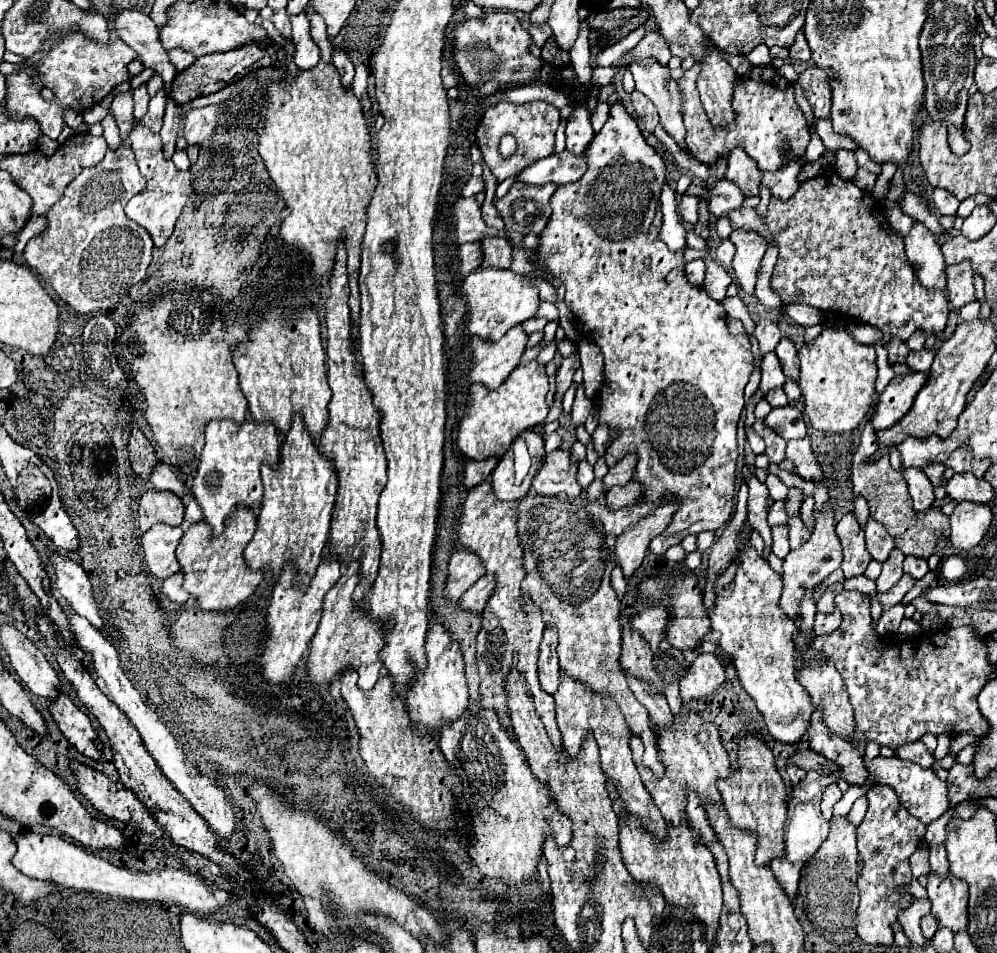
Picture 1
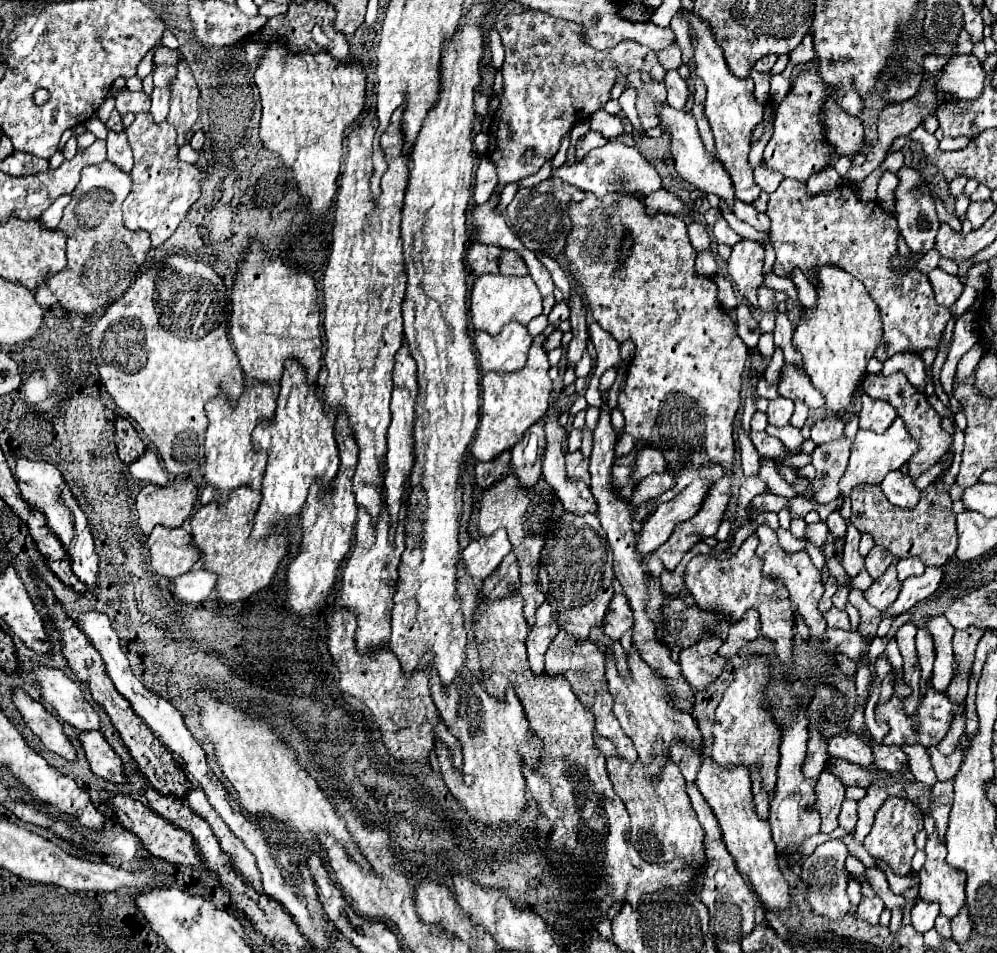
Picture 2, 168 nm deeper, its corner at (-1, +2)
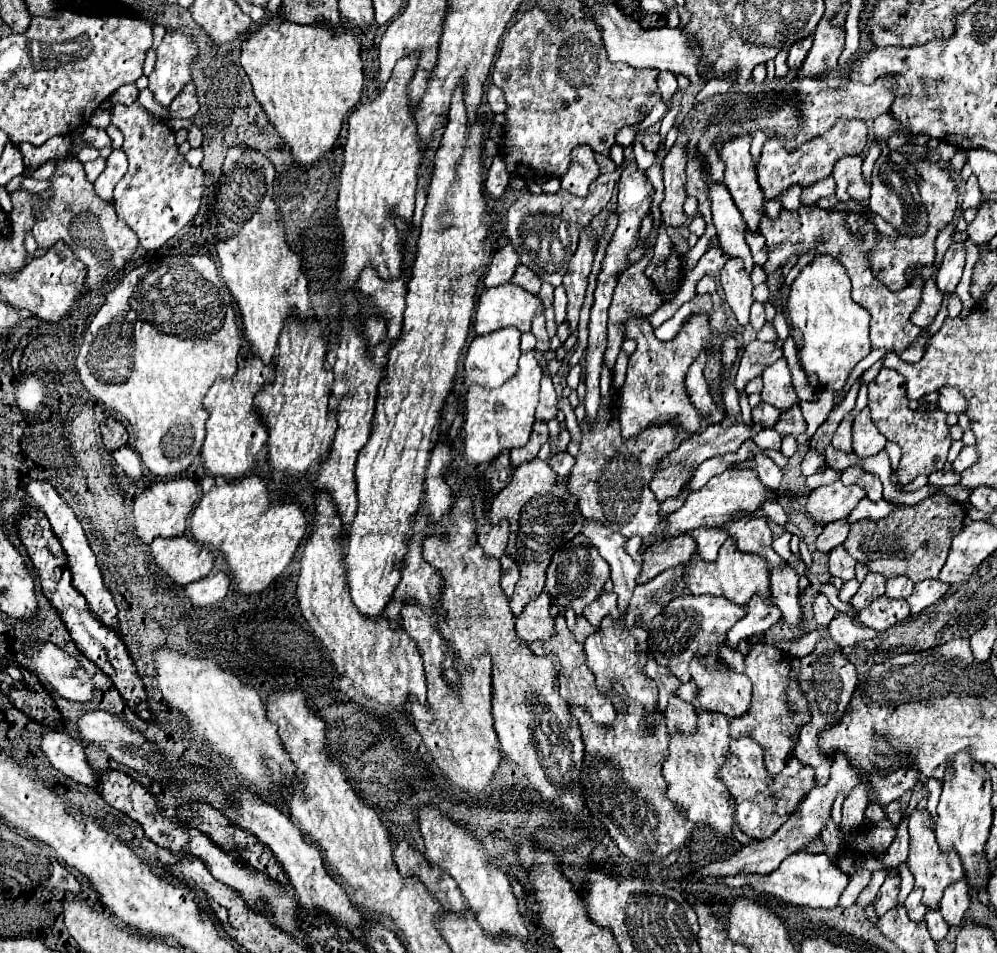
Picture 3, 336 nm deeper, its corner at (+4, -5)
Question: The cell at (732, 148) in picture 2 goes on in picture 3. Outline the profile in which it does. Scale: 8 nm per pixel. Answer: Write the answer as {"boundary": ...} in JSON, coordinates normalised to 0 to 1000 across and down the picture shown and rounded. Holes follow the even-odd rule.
{"boundary":[[[736,144],[736,146],[722,146],[718,150],[720,165],[726,169],[726,194],[732,198],[732,205],[742,219],[748,236],[752,242],[760,242],[762,228],[766,226],[764,213],[766,205],[758,188],[756,171],[752,165],[752,148],[754,144]]]}

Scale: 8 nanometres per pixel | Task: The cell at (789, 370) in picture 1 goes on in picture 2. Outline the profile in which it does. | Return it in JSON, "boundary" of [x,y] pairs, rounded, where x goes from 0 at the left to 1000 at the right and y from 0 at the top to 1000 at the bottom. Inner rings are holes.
{"boundary":[[[787,384],[785,399],[783,399],[779,411],[781,411],[781,416],[791,418],[795,422],[797,420],[807,422],[811,430],[817,430],[817,428],[825,426],[825,413],[819,407],[815,407],[813,399],[807,392],[799,390],[797,384]]]}

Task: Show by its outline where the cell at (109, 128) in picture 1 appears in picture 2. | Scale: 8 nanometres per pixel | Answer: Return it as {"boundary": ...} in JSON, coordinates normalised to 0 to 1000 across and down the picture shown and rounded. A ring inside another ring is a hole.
{"boundary":[[[109,139],[109,143],[107,143],[107,168],[111,172],[115,172],[119,178],[123,178],[127,183],[131,180],[133,162],[131,162],[131,155],[129,155],[125,139],[121,139],[121,141]]]}

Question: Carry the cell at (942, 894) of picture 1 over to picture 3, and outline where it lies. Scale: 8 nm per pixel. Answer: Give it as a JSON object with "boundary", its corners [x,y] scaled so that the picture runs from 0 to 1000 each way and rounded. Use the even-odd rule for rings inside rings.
{"boundary":[[[917,851],[915,857],[913,857],[913,897],[909,901],[909,908],[911,912],[915,914],[917,918],[917,931],[919,933],[925,933],[927,935],[927,941],[925,941],[925,948],[933,954],[941,954],[941,948],[947,939],[947,933],[953,931],[955,927],[961,927],[965,920],[967,920],[967,912],[963,908],[963,901],[957,893],[953,895],[945,895],[941,885],[939,885],[939,876],[935,872],[935,861],[933,861],[933,855],[931,851]]]}

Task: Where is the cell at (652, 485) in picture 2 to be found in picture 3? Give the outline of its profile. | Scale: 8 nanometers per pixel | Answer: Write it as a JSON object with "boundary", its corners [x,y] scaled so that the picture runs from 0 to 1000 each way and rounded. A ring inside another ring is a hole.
{"boundary":[[[670,490],[666,494],[658,494],[658,498],[652,505],[652,513],[658,519],[658,526],[668,526],[670,522],[678,522],[682,513],[690,507],[694,501],[694,494],[686,490]]]}

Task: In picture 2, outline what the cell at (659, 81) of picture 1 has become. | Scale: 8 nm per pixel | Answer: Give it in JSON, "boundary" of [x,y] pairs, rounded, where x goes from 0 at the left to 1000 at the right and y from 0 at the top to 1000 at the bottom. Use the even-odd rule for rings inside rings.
{"boundary":[[[665,107],[661,111],[661,124],[663,124],[663,132],[669,134],[673,139],[673,159],[675,159],[675,166],[677,166],[677,176],[681,180],[683,187],[687,187],[689,191],[693,191],[697,197],[701,197],[703,201],[707,204],[717,204],[721,206],[731,218],[735,218],[735,212],[737,212],[737,199],[735,199],[735,191],[729,183],[729,178],[725,176],[725,172],[715,166],[707,155],[705,155],[705,149],[703,149],[703,143],[699,139],[699,128],[697,124],[693,124],[693,120],[687,120],[683,115],[675,115],[673,111],[669,111],[669,107]]]}

